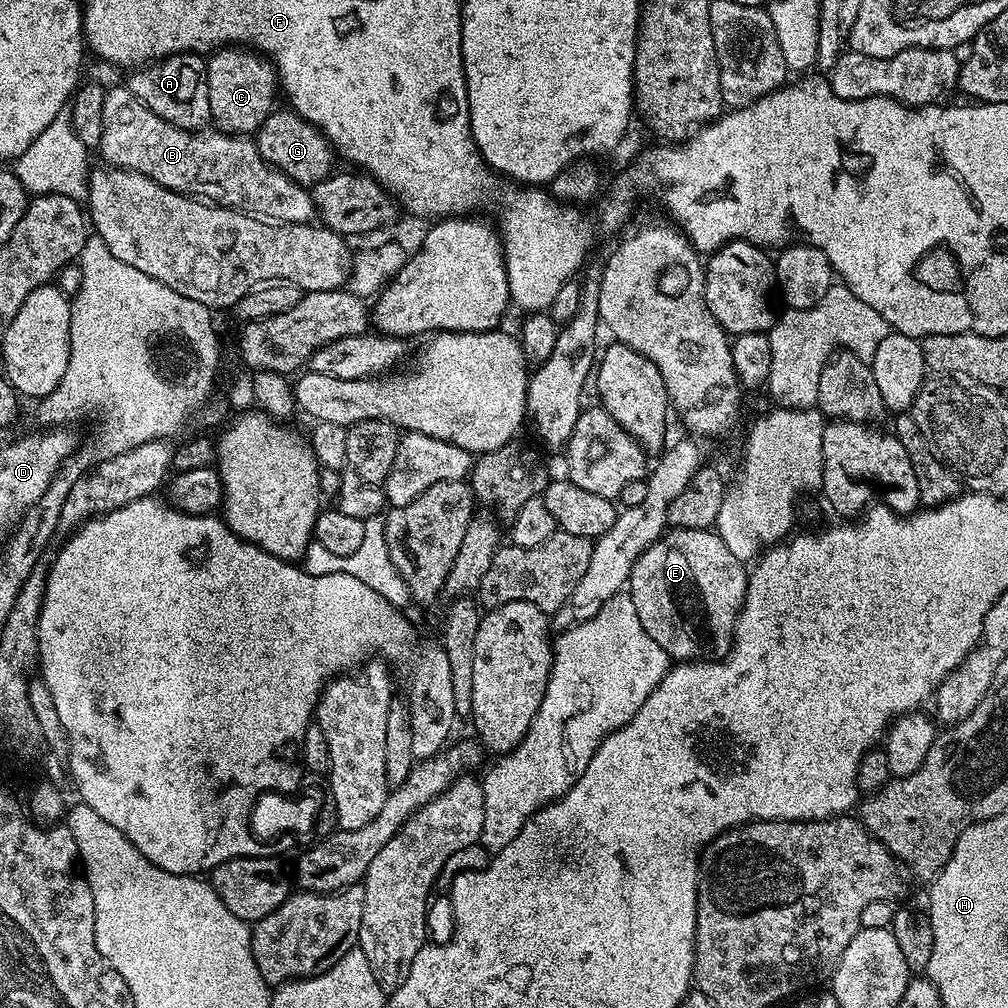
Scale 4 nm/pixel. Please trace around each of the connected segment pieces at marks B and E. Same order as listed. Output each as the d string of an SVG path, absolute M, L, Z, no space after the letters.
M120 86L120 88L109 87L104 93L104 101L102 102L102 138L100 139L98 152L99 155L104 155L103 163L105 165L137 172L154 182L158 182L158 186L180 192L183 196L195 196L197 200L218 204L221 208L235 208L237 212L245 212L247 216L255 216L257 220L267 220L273 224L306 224L316 216L316 207L312 201L311 191L300 187L300 185L293 182L286 174L282 174L278 169L269 168L268 163L262 158L262 154L258 154L255 139L249 138L244 134L229 134L219 130L187 132L181 128L175 128L170 122L158 118L158 114L154 114L154 110L146 107L126 86Z
M672 528L636 559L626 588L646 634L673 661L696 662L702 656L700 648L710 647L712 640L733 639L748 572L715 531Z

